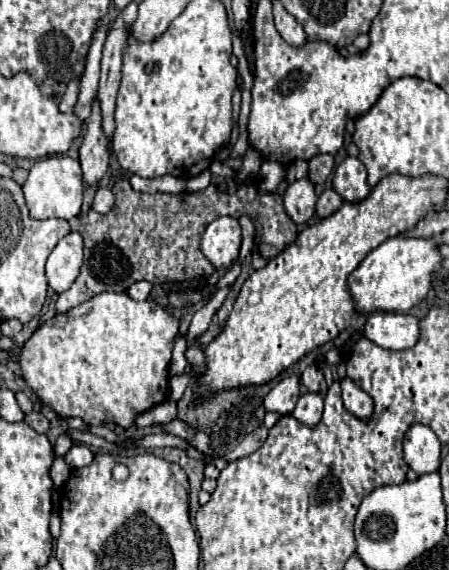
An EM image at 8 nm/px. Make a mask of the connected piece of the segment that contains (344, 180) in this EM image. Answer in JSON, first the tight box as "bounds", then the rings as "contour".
{"bounds":[333,156,371,202],"contour":[[[347,156],[333,174],[333,190],[345,202],[361,202],[369,196],[371,188],[367,184],[367,170],[359,162],[359,158]]]}

